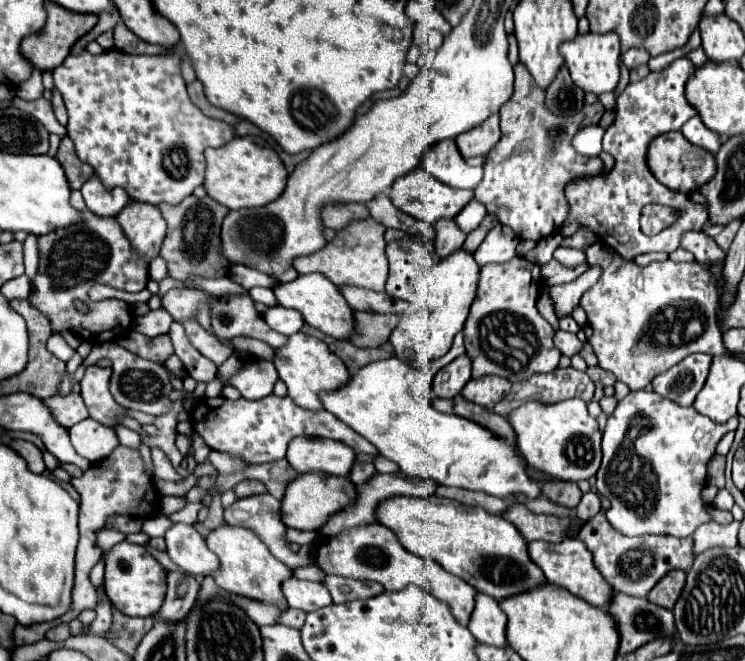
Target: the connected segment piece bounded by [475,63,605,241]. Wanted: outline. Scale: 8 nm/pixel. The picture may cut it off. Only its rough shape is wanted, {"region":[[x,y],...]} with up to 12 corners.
{"region":[[525,65],[501,107],[501,139],[475,199],[519,239],[569,217],[565,185],[603,169],[571,139],[605,107],[571,119],[543,107]]}

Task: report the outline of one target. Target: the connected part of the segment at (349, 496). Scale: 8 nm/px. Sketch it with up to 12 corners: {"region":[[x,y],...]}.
{"region":[[297,475],[281,501],[281,521],[317,531],[349,507],[347,477]]}

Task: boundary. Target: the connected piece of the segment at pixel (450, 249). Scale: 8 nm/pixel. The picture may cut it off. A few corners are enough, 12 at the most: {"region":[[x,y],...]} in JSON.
{"region":[[451,219],[435,227],[435,253],[439,257],[455,253],[467,237]]}

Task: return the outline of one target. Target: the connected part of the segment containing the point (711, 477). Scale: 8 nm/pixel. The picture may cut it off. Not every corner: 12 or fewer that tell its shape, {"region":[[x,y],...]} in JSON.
{"region":[[725,457],[709,461],[707,481],[725,487]]}

